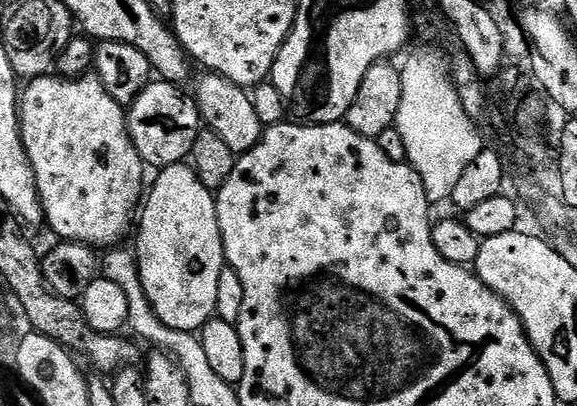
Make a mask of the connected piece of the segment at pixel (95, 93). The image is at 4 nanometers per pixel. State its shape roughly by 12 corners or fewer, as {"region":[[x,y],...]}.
{"region":[[141,50],[30,81],[19,121],[46,227],[96,250],[127,232],[145,165],[124,105]]}

